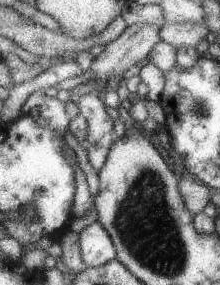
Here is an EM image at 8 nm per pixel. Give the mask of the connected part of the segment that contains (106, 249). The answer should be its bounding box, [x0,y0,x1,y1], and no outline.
[80,220,117,267]

